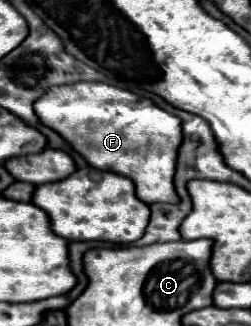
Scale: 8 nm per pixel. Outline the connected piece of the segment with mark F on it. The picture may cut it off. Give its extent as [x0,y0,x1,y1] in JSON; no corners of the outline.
[35,83,183,203]

